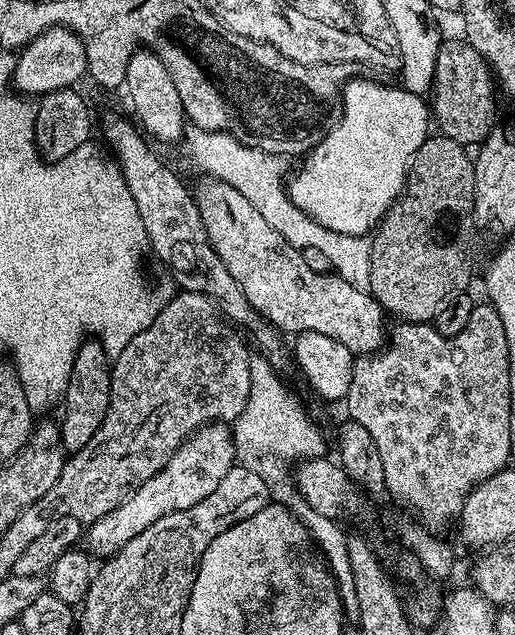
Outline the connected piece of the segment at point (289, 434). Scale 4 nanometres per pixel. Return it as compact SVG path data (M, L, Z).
M252 359L249 402L233 422L238 463L268 482L285 479L291 463L290 468L296 462L317 459L327 452L322 430L303 413L302 406L287 393L275 372L278 371L266 359Z

